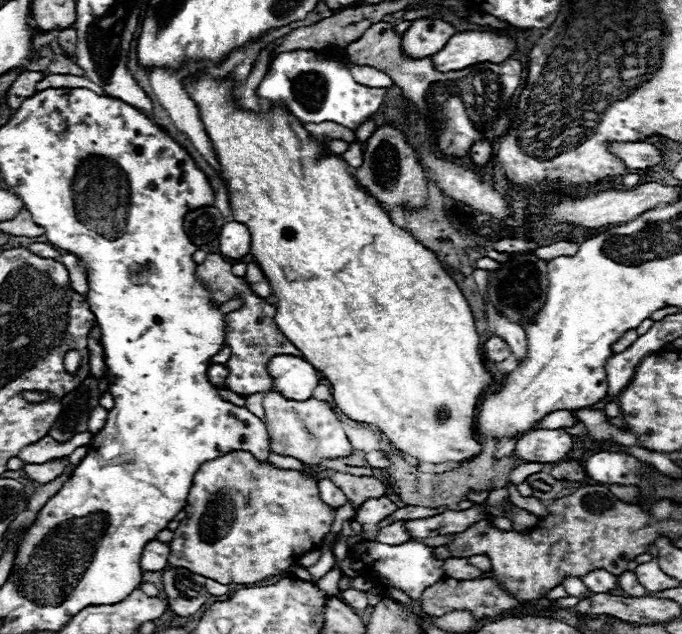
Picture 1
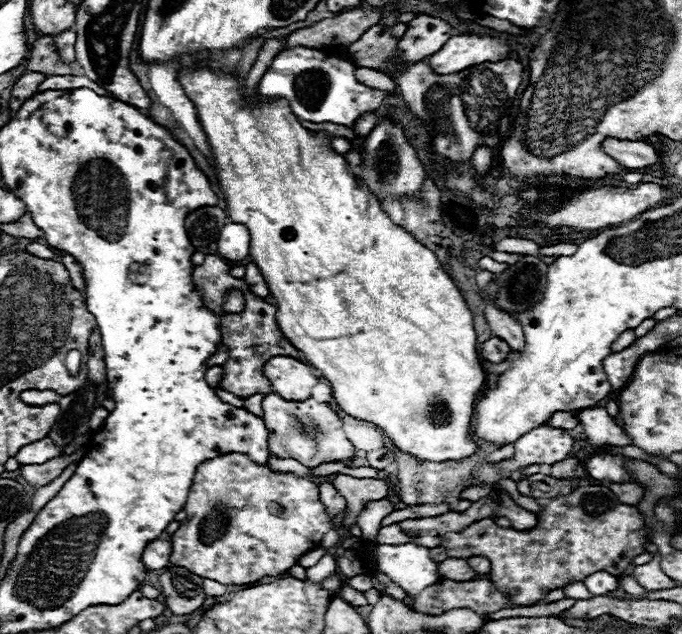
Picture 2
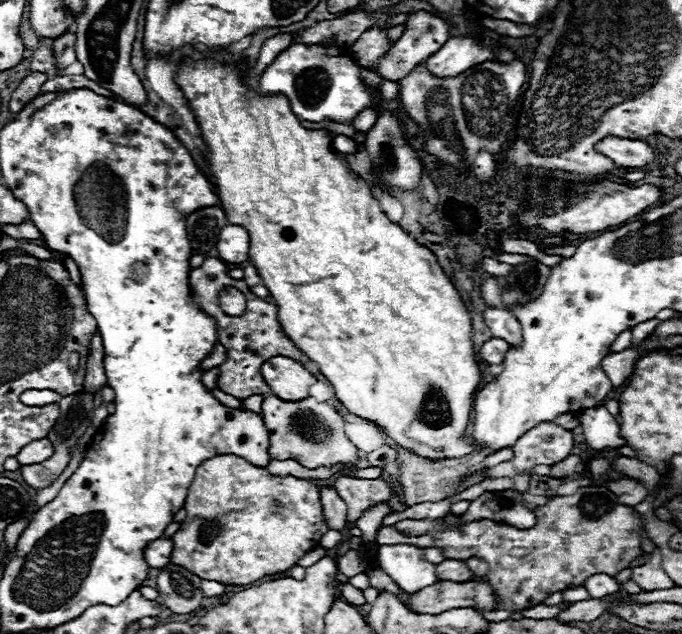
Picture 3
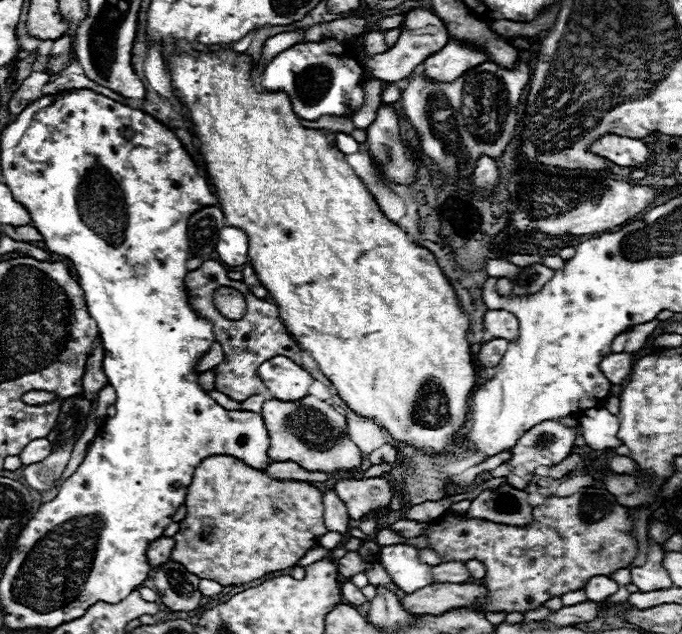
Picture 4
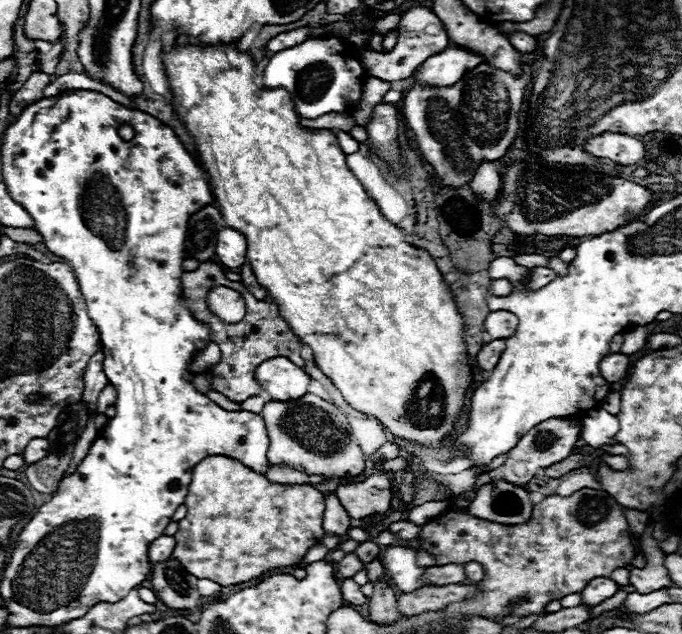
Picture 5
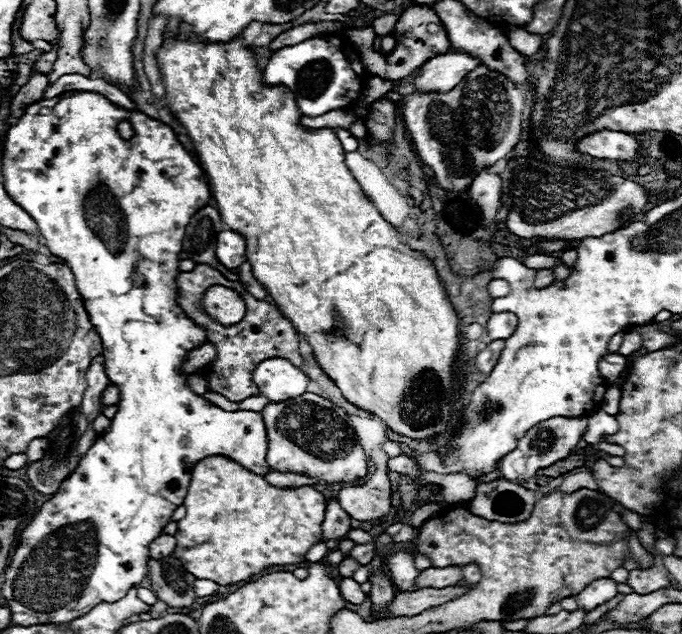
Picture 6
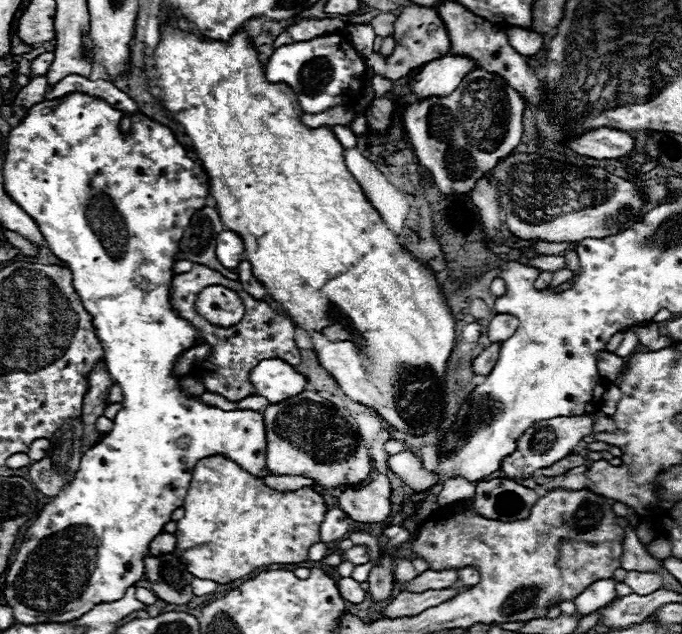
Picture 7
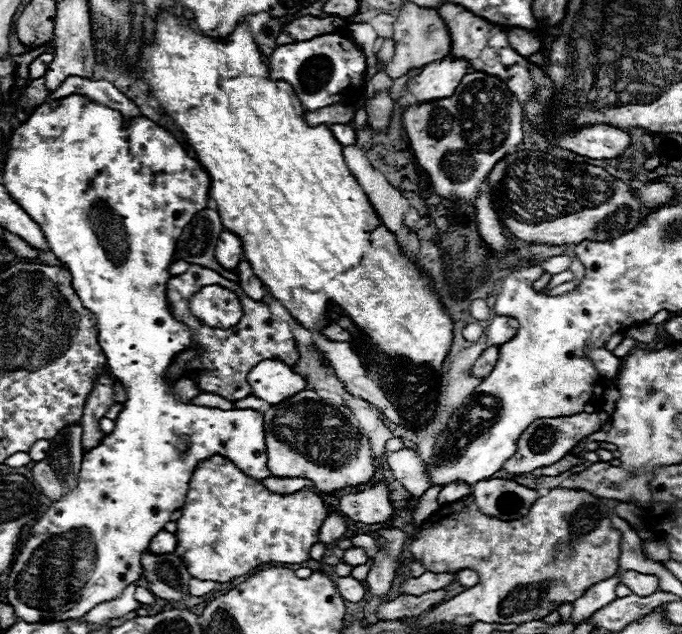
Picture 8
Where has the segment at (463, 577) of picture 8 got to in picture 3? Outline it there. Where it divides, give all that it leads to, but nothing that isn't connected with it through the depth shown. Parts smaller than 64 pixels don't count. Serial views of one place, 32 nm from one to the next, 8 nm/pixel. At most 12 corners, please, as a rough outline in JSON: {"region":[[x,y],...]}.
{"region":[[468,558],[476,578],[488,574],[488,564],[480,558]]}

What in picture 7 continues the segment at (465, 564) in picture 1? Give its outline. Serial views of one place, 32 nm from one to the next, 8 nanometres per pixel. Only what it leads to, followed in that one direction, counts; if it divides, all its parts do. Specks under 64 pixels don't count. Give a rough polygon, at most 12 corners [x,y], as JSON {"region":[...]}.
{"region":[[426,570],[406,590],[448,588],[460,570]]}

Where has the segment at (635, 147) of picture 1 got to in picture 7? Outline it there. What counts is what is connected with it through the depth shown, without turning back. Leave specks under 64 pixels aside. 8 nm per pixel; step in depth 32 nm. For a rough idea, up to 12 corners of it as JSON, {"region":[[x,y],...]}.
{"region":[[596,128],[570,142],[578,154],[618,160],[634,150],[628,132]]}

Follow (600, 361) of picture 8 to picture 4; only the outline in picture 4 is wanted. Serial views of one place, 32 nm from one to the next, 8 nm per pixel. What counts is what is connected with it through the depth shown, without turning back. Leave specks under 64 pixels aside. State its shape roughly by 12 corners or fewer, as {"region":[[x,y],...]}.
{"region":[[610,354],[602,372],[612,384],[622,384],[632,372],[636,354]]}

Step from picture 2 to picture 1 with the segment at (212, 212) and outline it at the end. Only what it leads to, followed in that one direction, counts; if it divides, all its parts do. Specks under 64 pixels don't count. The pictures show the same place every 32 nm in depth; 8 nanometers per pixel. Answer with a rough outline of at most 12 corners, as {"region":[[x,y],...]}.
{"region":[[214,206],[184,216],[186,236],[204,246],[218,238],[226,218]]}

